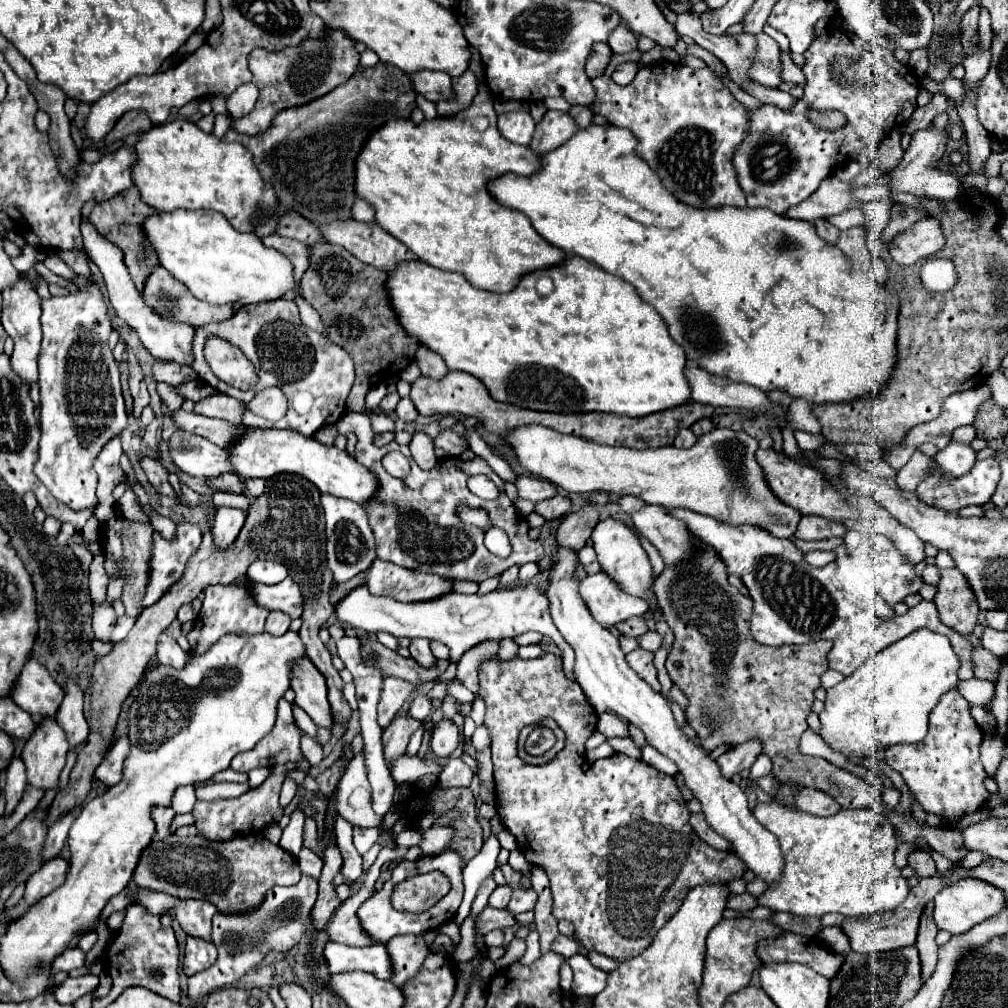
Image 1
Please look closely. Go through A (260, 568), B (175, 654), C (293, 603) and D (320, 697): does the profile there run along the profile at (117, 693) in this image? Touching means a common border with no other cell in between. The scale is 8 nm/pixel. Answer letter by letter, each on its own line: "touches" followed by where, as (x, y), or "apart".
A: touches (271, 560)
B: touches (156, 642)
C: touches (302, 593)
D: touches (326, 684)

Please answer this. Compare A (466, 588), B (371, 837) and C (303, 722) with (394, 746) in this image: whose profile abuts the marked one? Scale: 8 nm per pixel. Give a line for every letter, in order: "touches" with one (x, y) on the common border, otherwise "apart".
A: apart
B: apart
C: apart

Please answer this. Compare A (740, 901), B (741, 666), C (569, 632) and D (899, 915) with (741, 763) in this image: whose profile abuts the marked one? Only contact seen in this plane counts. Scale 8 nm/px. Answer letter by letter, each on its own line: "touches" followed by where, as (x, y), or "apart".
A: apart
B: touches (747, 740)
C: touches (722, 772)
D: apart

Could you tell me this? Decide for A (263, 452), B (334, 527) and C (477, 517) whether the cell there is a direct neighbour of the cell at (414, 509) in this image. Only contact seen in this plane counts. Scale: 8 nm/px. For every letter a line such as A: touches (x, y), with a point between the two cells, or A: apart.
A: touches (375, 474)
B: touches (371, 530)
C: touches (474, 524)

